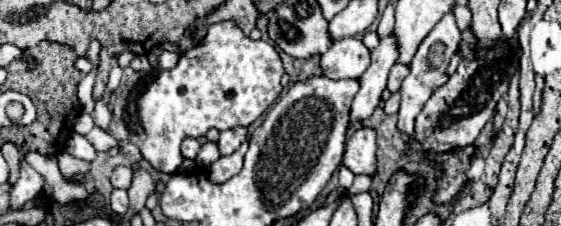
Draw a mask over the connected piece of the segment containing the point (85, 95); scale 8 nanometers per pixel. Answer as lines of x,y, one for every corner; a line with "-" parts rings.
89,72
79,84
79,102
83,104
83,112
87,114
93,114
93,106
95,106
95,100
91,96
93,82
95,82
95,72

